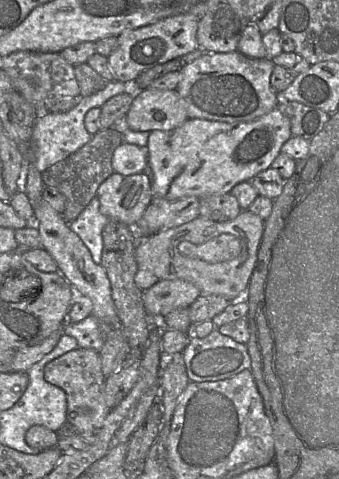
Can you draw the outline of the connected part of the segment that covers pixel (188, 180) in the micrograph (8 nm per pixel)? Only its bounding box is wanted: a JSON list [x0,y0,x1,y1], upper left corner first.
[146,107,291,200]

